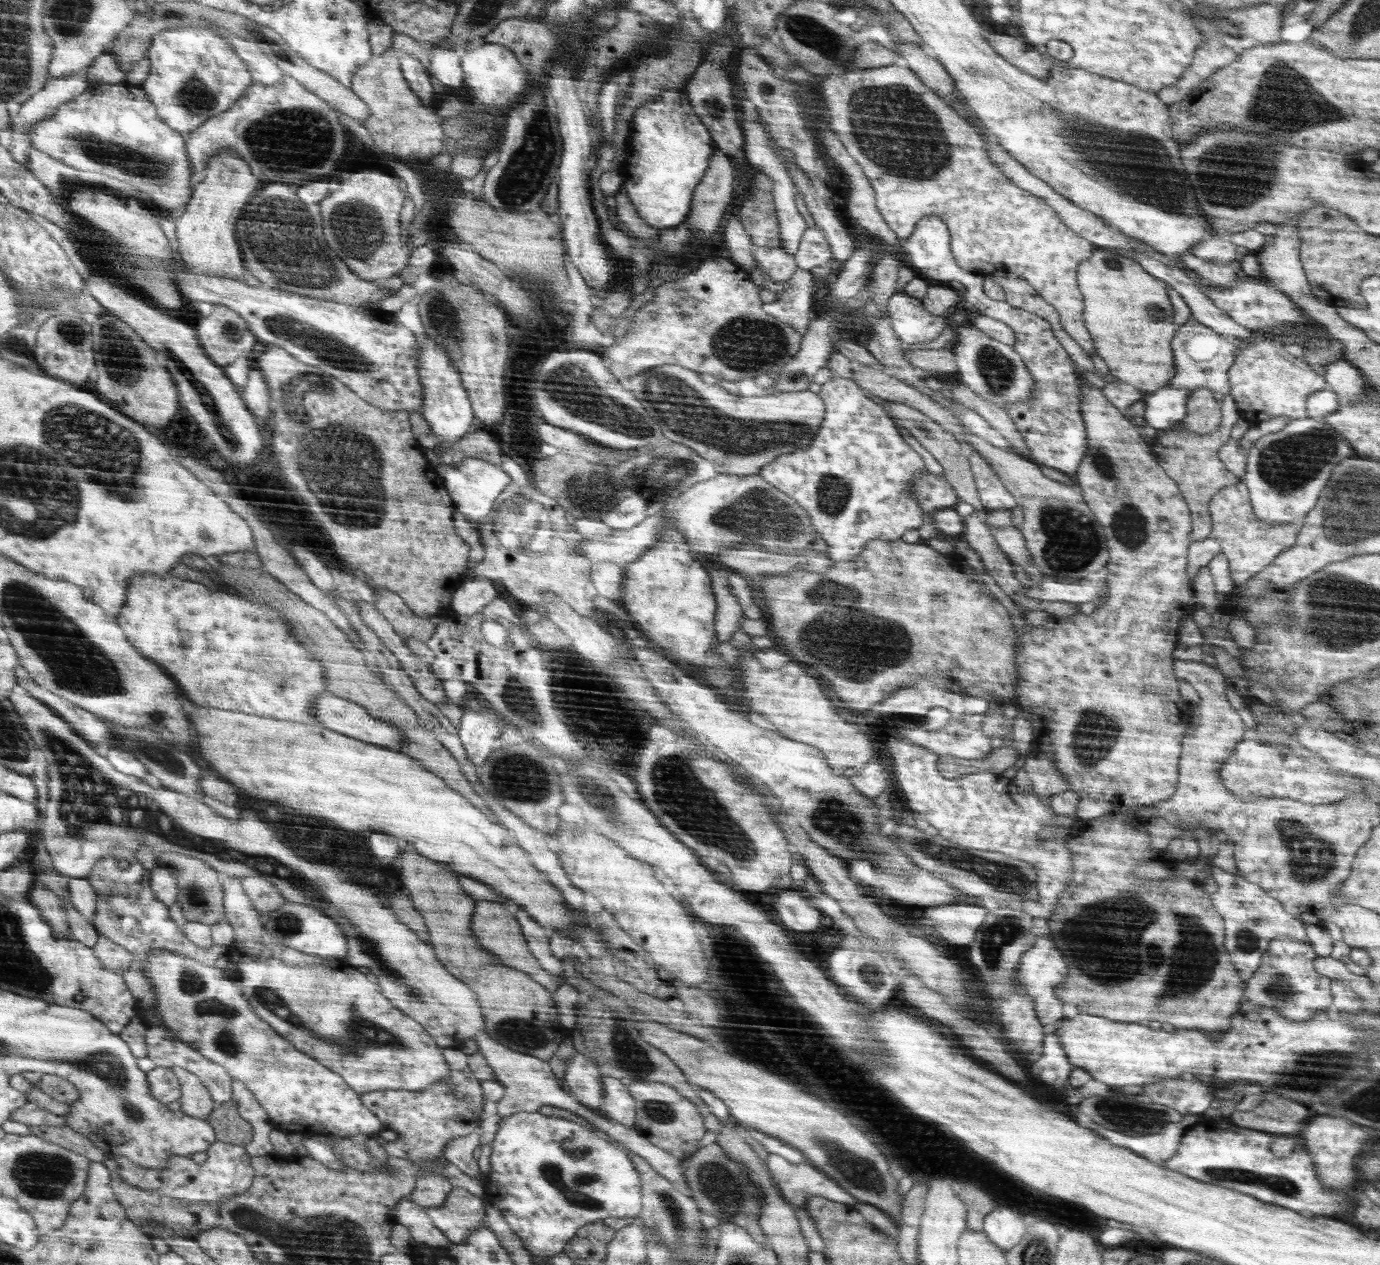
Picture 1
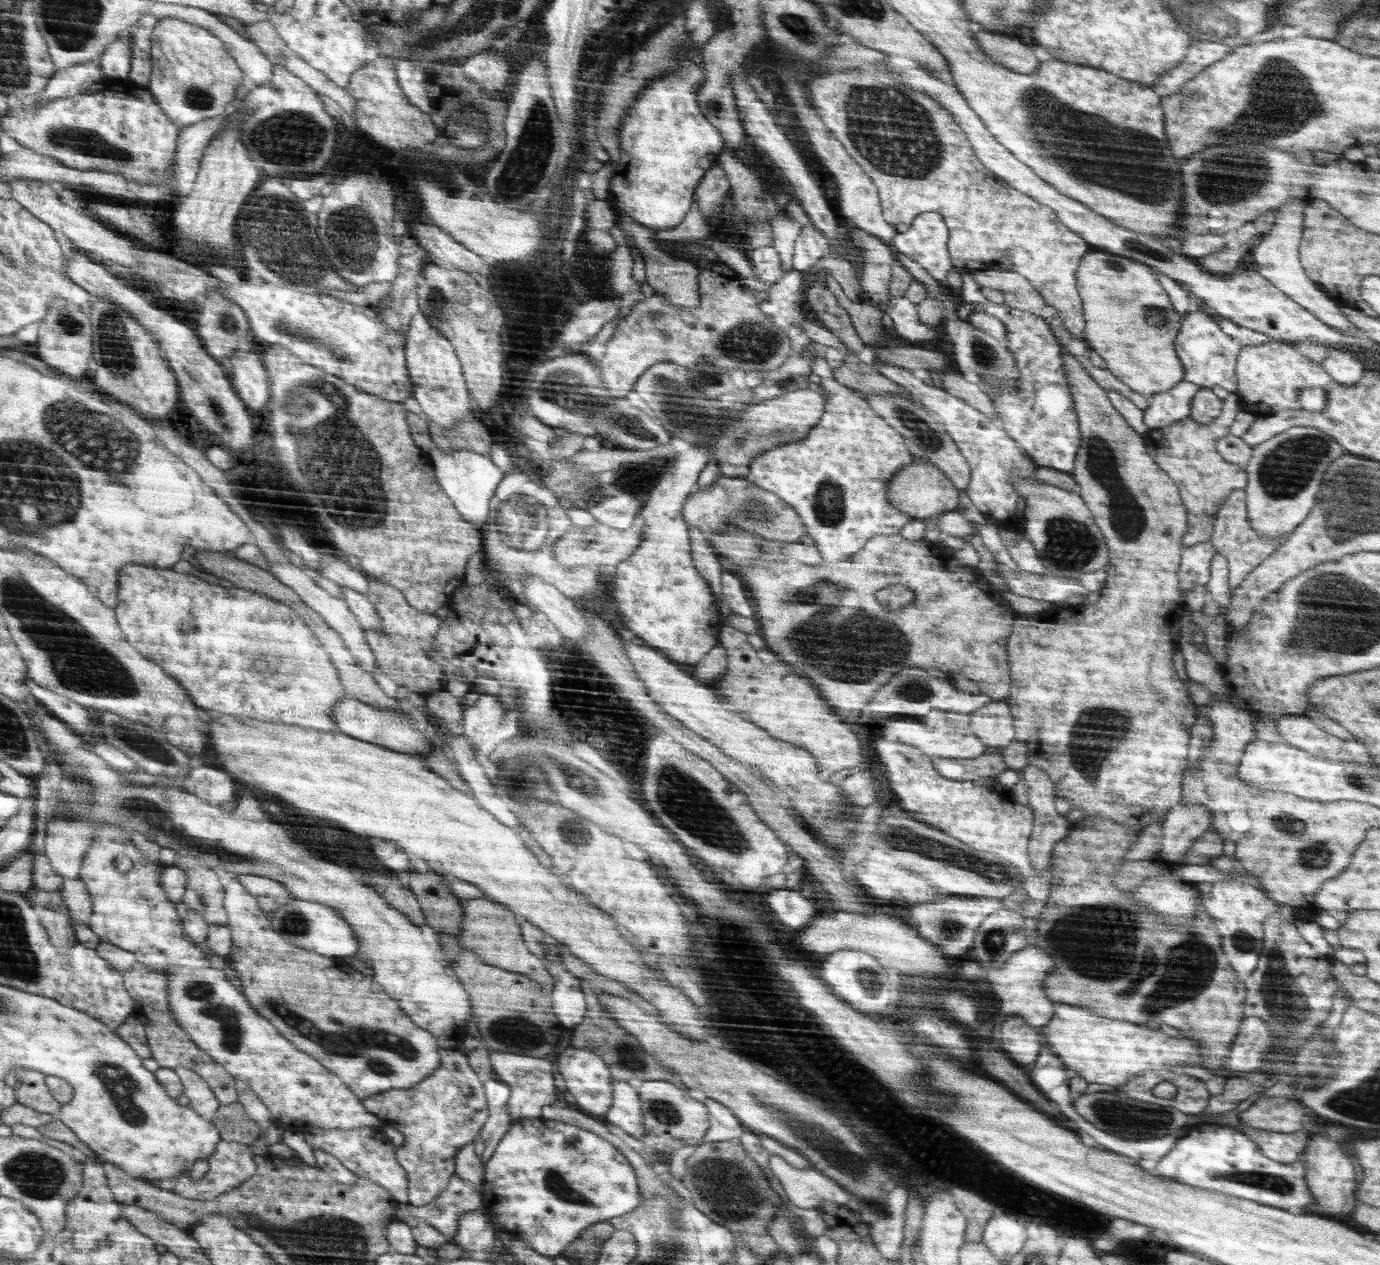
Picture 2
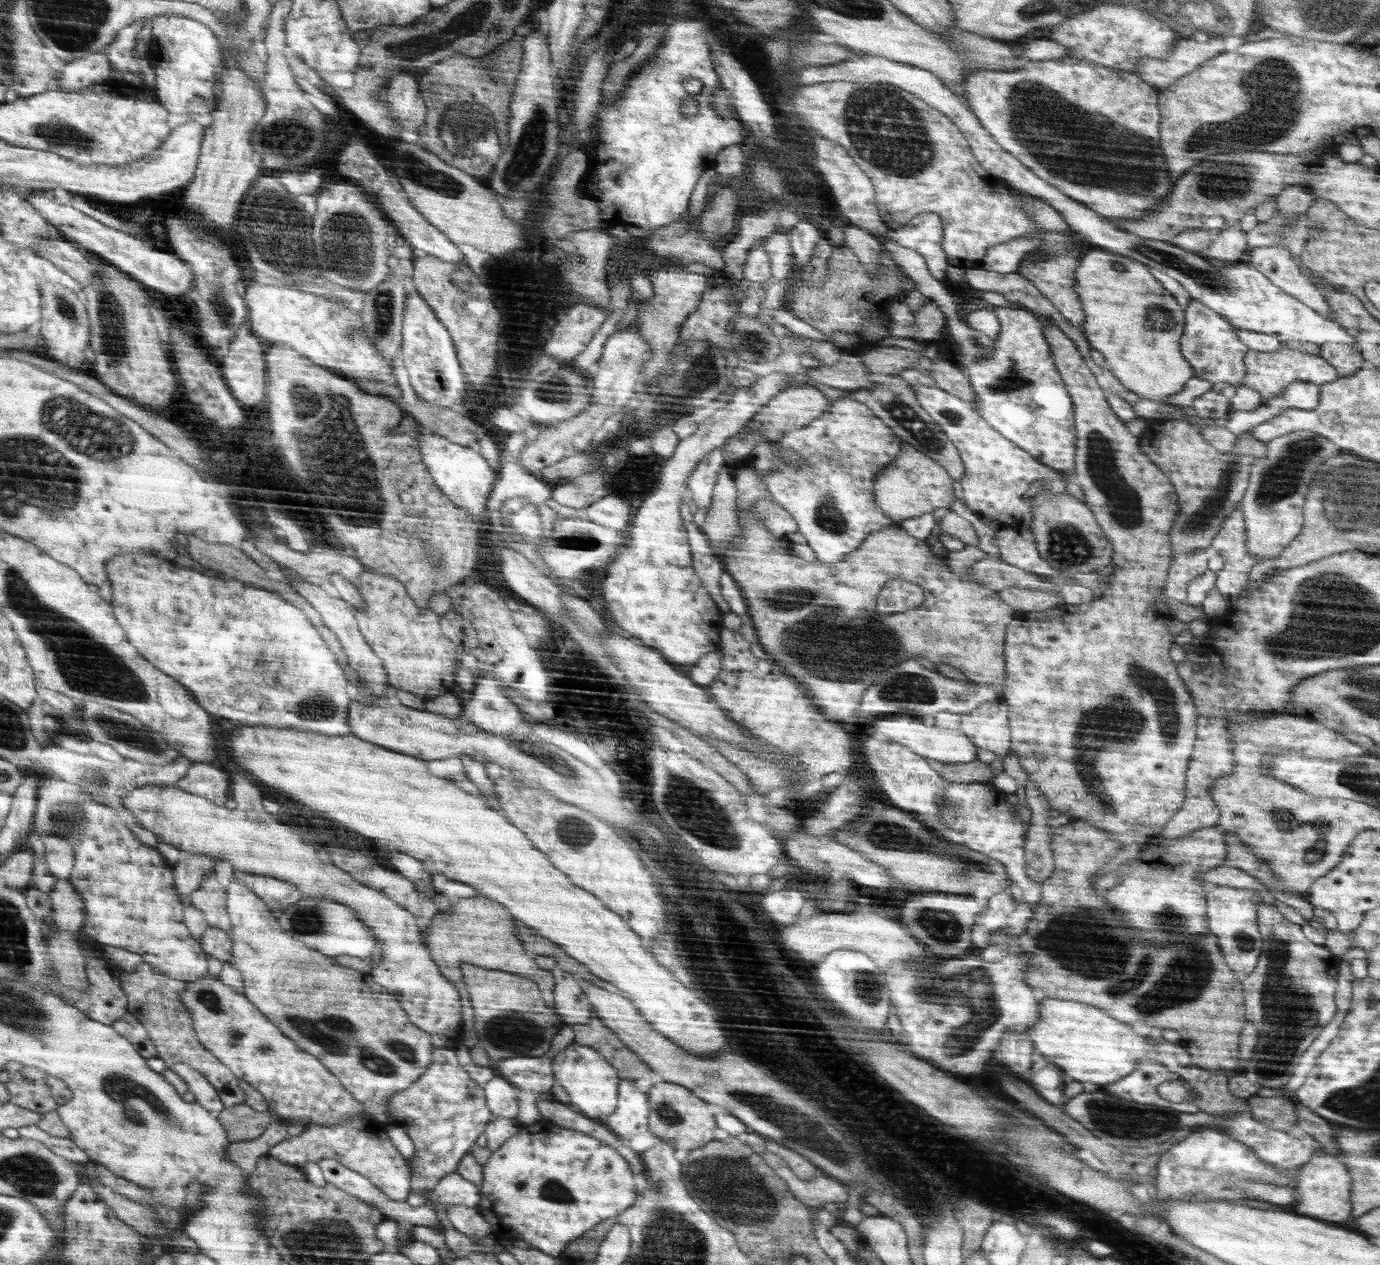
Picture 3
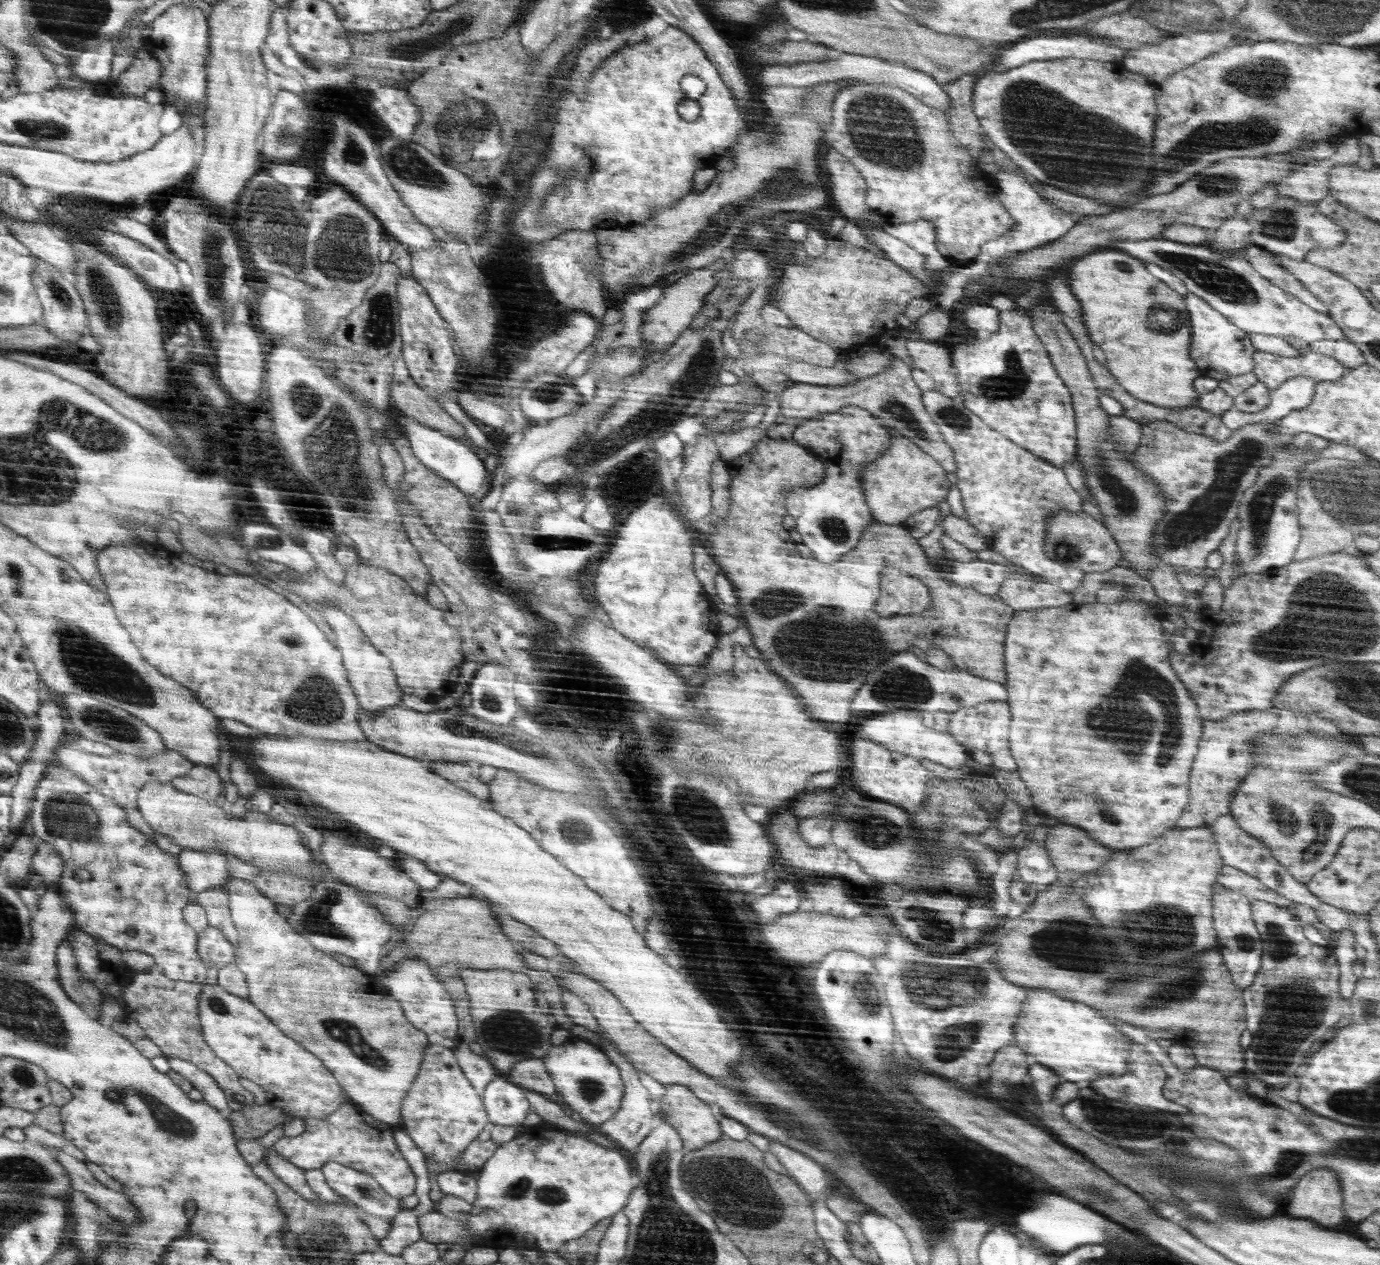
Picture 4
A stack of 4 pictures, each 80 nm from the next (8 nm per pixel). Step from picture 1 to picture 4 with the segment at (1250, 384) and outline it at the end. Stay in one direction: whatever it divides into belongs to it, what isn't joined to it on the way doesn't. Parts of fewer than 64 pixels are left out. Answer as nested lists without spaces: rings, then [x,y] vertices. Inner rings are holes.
[[[1266,351],[1253,354],[1257,382],[1263,382],[1268,390],[1276,390],[1281,384],[1295,376],[1306,376],[1322,382],[1341,379],[1350,368],[1340,364],[1335,358],[1308,351],[1297,357],[1285,357]]]

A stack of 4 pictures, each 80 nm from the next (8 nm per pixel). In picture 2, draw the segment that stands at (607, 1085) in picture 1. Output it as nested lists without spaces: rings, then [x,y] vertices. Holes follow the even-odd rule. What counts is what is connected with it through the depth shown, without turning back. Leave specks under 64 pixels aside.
[[[614,1080],[613,1102],[613,1108],[606,1115],[606,1120],[632,1137],[642,1137],[645,1134],[645,1112],[637,1089],[626,1081]]]

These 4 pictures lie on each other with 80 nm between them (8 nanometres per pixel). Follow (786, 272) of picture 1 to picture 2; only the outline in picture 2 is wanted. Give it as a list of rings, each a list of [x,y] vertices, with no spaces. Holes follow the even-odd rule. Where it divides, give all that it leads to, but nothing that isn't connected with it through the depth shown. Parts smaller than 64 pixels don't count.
[[[772,246],[749,249],[746,255],[755,277],[766,284],[777,283],[784,275],[779,254]]]

